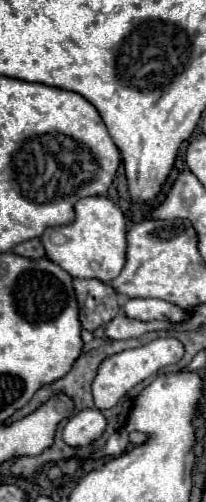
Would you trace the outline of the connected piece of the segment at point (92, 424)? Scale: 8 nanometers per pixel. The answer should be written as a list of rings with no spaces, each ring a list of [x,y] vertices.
[[[83,409],[77,415],[73,415],[69,419],[69,423],[65,425],[65,429],[63,429],[65,443],[75,449],[85,447],[103,433],[105,425],[107,425],[107,421],[99,409]]]

